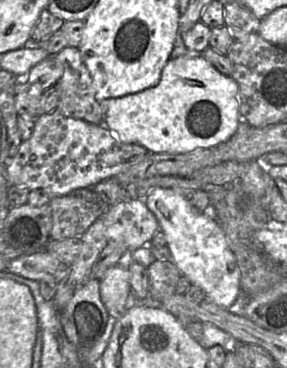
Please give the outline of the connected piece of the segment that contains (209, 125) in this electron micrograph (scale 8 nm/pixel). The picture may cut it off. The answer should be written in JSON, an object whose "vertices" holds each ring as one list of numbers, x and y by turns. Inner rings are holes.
{"vertices":[[197,51,170,59,156,86,123,97,105,99,100,104,103,125,122,143,140,145,149,153,183,154,216,147,237,132,241,121,237,82,231,76,221,74]]}

